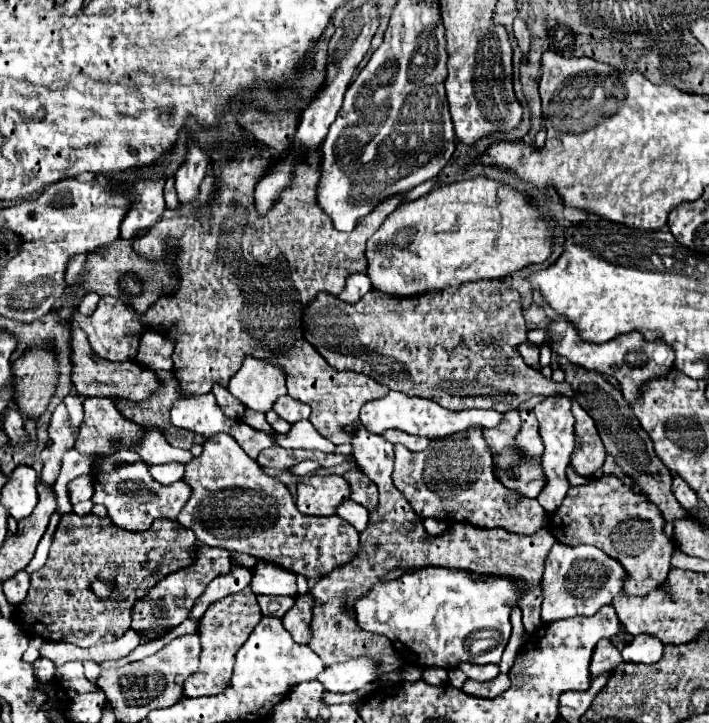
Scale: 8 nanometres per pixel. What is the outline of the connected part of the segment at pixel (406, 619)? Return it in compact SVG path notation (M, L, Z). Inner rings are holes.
M424 567L396 581L376 583L356 601L354 609L356 623L388 637L406 665L460 667L474 681L490 681L500 673L498 663L510 639L510 609L516 601L518 591L508 577L474 581L466 571Z

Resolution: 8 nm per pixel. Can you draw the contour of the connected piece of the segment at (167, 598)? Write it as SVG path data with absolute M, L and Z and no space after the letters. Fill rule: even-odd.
M198 547L198 557L196 563L180 569L176 573L170 573L168 577L164 577L144 599L140 599L134 605L132 611L132 629L140 631L142 643L148 643L160 635L166 633L168 627L172 625L180 625L184 619L188 619L188 613L194 605L194 601L204 593L204 589L208 587L208 583L230 571L230 553L226 549L212 549L212 547Z

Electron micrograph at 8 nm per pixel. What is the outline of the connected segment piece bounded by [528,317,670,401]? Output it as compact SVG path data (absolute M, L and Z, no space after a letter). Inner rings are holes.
M560 317L560 319L554 321L548 329L534 329L534 331L528 331L528 341L534 343L534 345L540 345L542 339L544 339L544 335L546 335L546 331L552 335L552 351L558 353L560 357L566 357L570 362L584 369L592 369L592 371L598 371L598 373L614 375L614 377L618 379L618 383L620 383L620 391L622 391L622 395L624 395L626 401L634 401L634 399L638 397L638 389L640 389L640 385L642 385L644 381L652 379L654 375L664 375L664 373L670 369L668 363L666 363L666 365L658 365L656 359L654 359L654 349L666 349L666 351L670 351L668 347L664 347L664 341L660 341L660 337L656 337L656 341L648 341L642 333L632 331L632 333L614 337L612 341L606 341L604 345L592 345L590 341L584 341L584 339L580 337L580 333L576 333L576 329L572 329L572 325L568 325L568 321L564 321L564 317Z

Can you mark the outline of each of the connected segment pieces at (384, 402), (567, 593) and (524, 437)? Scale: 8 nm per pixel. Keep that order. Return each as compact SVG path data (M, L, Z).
M390 391L388 395L368 401L368 405L362 407L362 423L366 423L366 429L372 433L382 433L384 429L398 429L410 435L420 435L420 437L446 437L456 431L468 429L470 425L482 425L482 427L494 427L498 425L502 415L492 409L466 409L466 411L448 411L442 409L438 403L422 399L422 397L410 397L406 393Z
M556 543L548 555L542 581L544 591L542 621L550 623L556 619L568 619L576 615L594 615L600 607L612 603L612 599L622 591L624 577L626 575L622 565L616 563L598 547L590 545L568 547Z
M520 409L520 417L522 427L514 439L514 449L518 451L520 461L514 465L512 475L498 473L498 479L506 489L516 491L522 497L536 499L546 485L546 475L542 469L544 443L538 435L538 421L532 409Z

